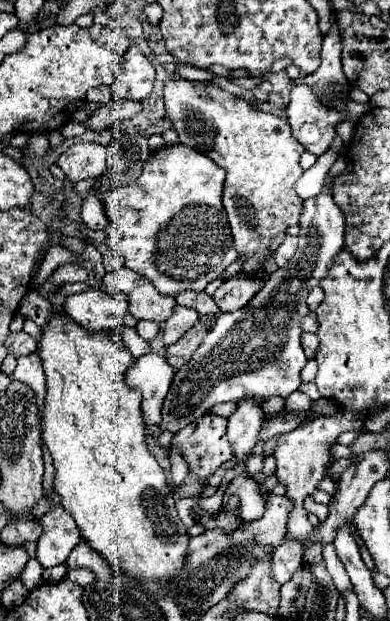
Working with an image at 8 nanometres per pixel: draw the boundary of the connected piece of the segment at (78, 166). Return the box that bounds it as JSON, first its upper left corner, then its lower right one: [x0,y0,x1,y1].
[57,143,107,183]

